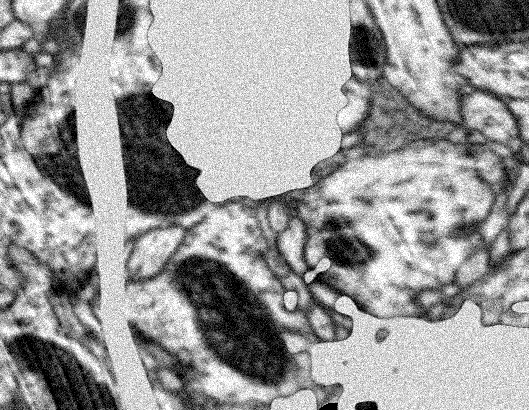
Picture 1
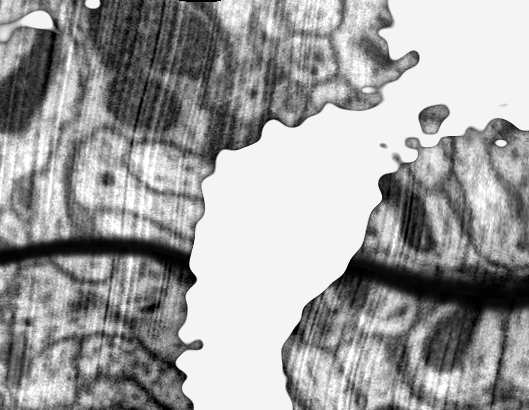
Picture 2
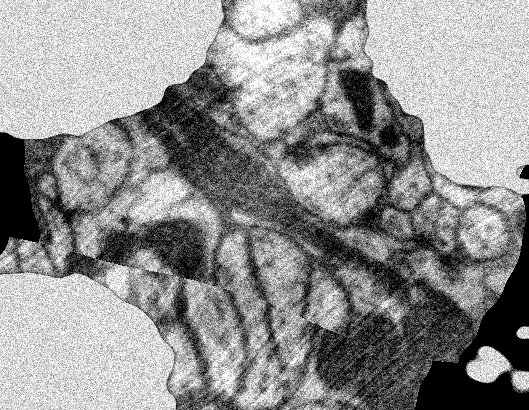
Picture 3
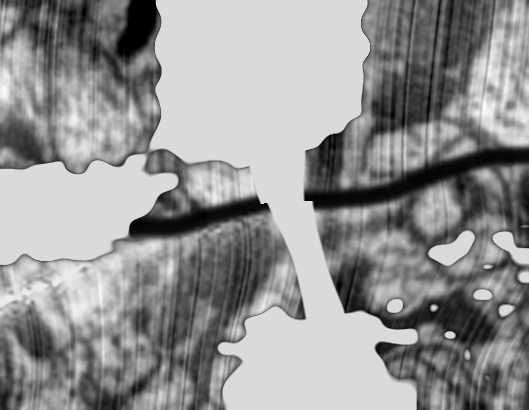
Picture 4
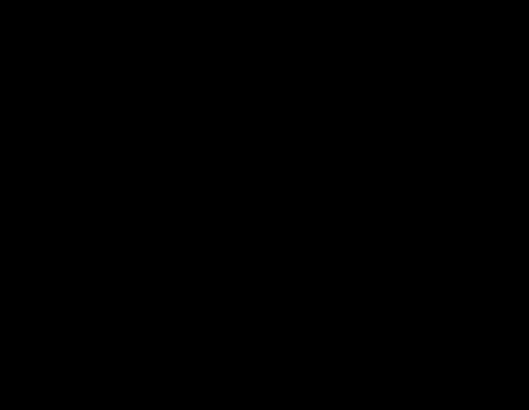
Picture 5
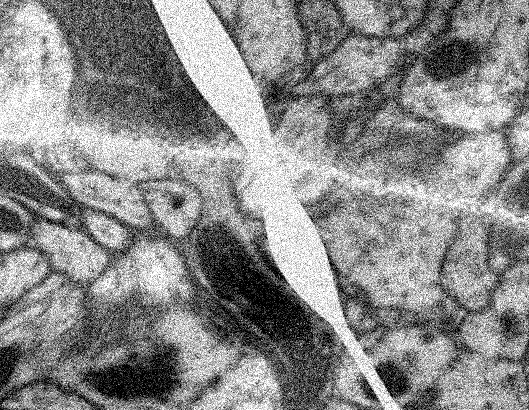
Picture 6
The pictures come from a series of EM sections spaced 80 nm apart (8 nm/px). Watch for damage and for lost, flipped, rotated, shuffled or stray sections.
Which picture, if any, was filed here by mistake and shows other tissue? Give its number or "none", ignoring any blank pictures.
1

